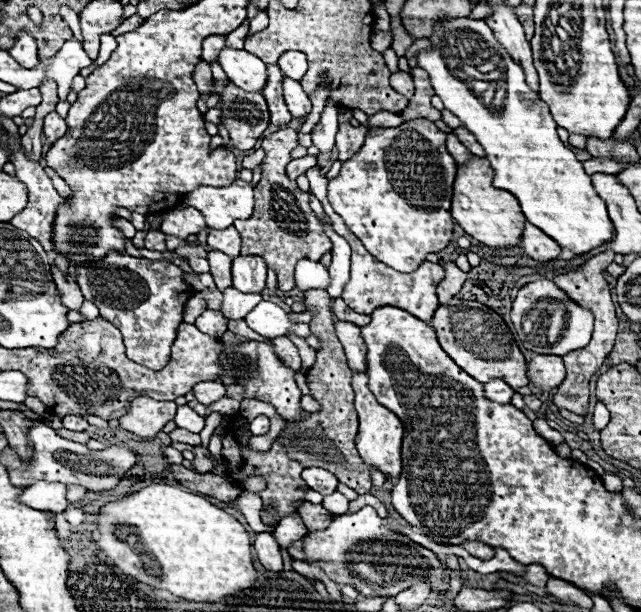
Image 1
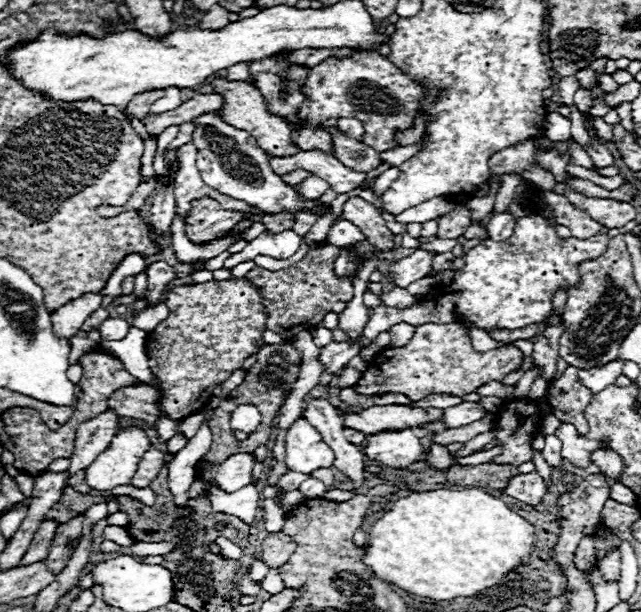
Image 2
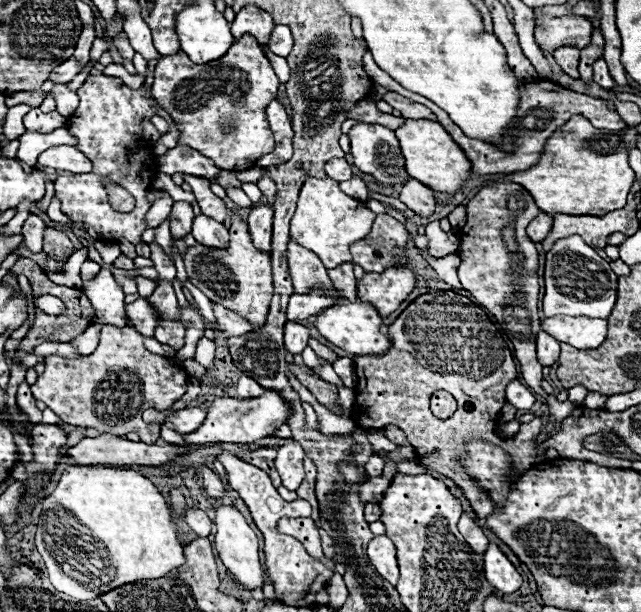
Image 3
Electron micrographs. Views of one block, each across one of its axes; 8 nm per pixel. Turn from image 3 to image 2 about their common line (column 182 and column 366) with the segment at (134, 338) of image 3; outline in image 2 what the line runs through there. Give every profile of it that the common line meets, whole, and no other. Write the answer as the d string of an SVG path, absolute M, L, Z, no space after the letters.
M422 324L416 328L414 338L404 348L386 348L370 362L370 368L358 382L360 394L406 394L418 402L428 394L466 396L478 386L502 380L508 372L516 370L522 360L522 350L516 346L500 346L488 352L476 352L462 324Z

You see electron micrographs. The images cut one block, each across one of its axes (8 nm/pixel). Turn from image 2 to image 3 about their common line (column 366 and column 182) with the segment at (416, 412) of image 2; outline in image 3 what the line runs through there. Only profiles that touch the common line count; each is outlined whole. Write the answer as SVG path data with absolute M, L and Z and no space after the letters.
M182 408L168 414L164 422L172 424L172 430L176 430L178 434L190 434L202 424L204 418L206 418L206 410L202 408Z

